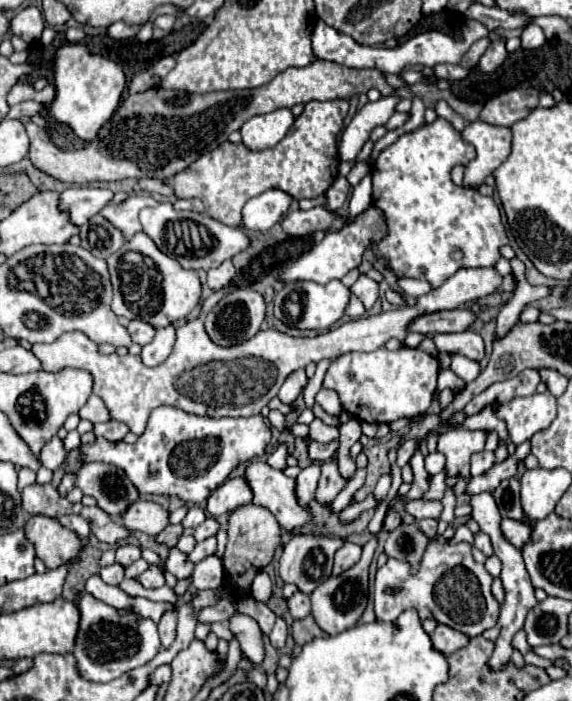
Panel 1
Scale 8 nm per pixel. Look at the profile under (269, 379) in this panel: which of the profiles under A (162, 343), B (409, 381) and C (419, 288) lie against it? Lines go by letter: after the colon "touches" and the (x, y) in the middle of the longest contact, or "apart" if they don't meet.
A: touches (163, 360)
B: touches (358, 351)
C: touches (425, 294)

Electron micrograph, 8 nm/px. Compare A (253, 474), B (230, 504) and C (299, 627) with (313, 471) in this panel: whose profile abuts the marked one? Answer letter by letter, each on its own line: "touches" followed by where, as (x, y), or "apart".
A: touches (296, 496)
B: apart
C: apart

